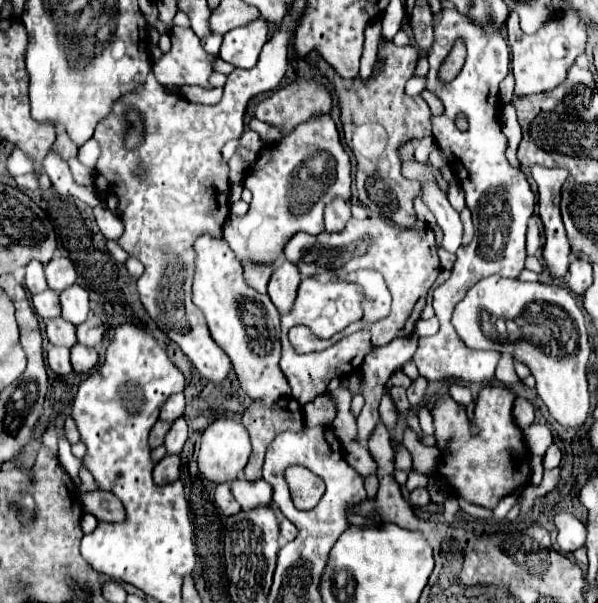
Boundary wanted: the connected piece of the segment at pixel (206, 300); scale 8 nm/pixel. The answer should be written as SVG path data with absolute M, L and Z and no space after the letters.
M201 236L195 242L197 268L193 280L193 302L203 310L211 338L231 358L241 388L251 400L271 404L291 396L291 386L279 368L281 358L281 316L267 294L259 294L245 284L243 268L225 240Z

